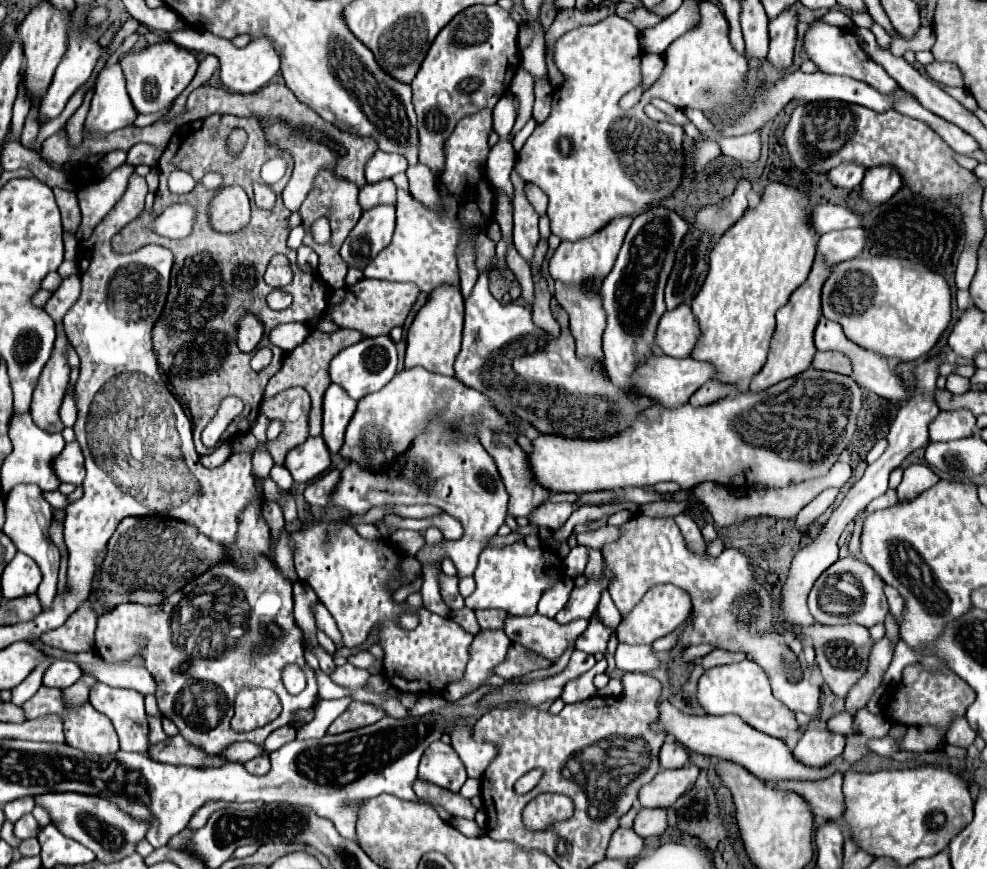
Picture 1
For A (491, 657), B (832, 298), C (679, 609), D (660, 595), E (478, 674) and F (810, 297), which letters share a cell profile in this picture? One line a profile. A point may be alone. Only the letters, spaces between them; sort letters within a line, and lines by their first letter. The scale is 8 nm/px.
A E
B
C D
F

